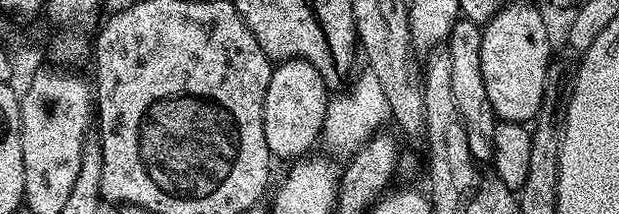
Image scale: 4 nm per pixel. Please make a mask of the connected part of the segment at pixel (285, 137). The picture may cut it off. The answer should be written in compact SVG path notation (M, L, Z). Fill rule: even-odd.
M292 57L289 61L278 62L272 68L263 108L265 143L272 158L299 159L314 150L311 148L314 147L315 140L320 140L323 131L328 100L329 86L324 83L313 63Z

